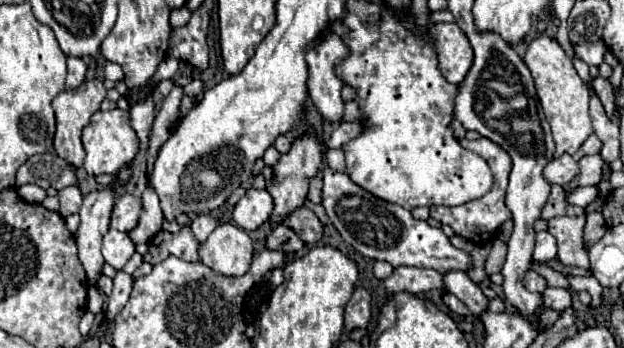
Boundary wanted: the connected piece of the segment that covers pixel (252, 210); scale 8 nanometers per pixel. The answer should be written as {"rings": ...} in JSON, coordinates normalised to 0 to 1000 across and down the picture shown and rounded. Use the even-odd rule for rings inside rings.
{"rings":[[[401,540],[391,557],[391,569],[385,569],[385,580],[375,592],[372,626],[385,655],[410,661],[429,632],[436,598],[439,598],[436,563],[426,546]]]}

